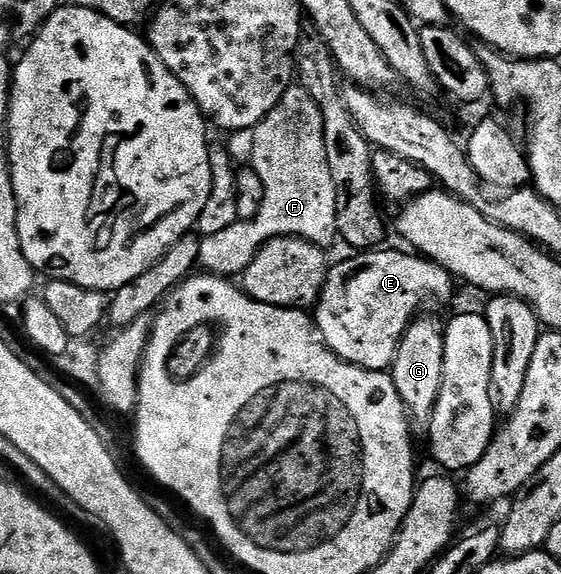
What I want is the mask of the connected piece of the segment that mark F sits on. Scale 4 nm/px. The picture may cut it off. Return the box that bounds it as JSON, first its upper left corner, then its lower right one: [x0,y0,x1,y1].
[201,87,337,278]

